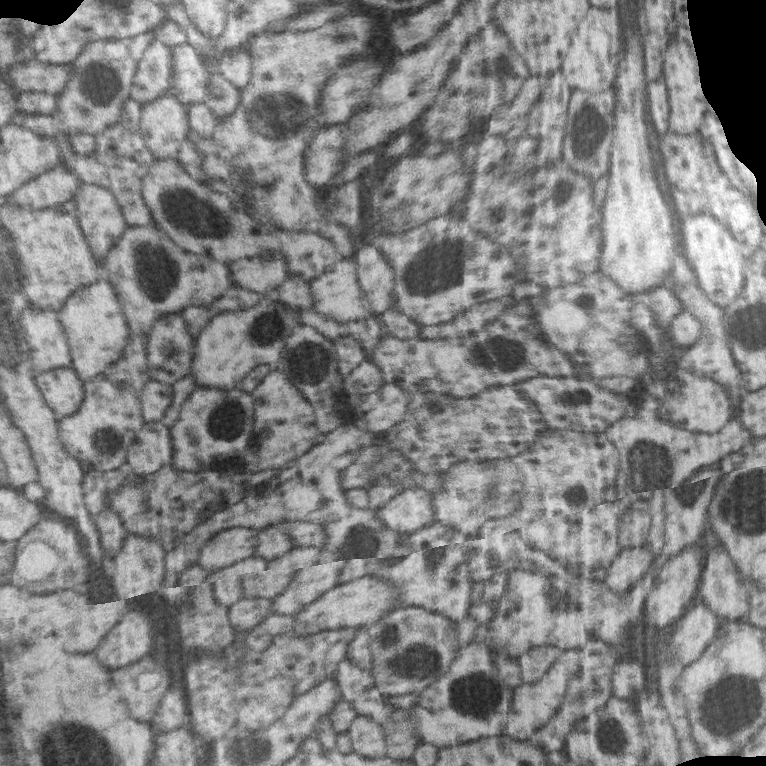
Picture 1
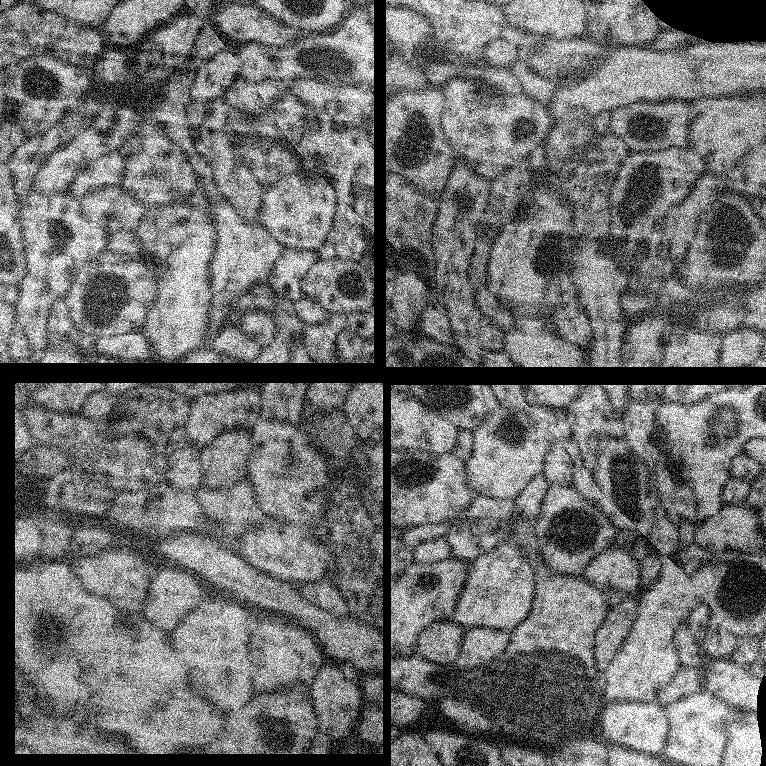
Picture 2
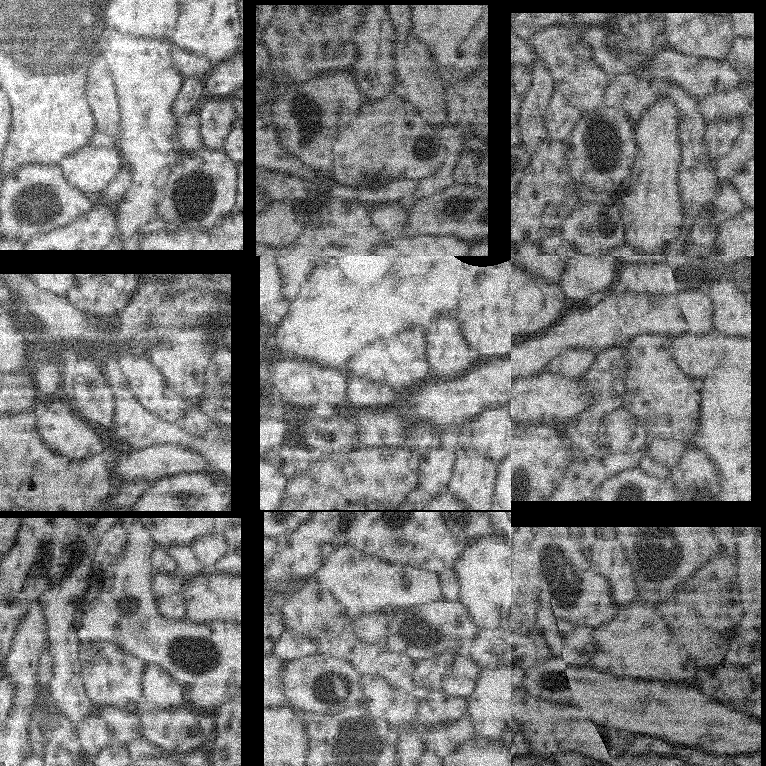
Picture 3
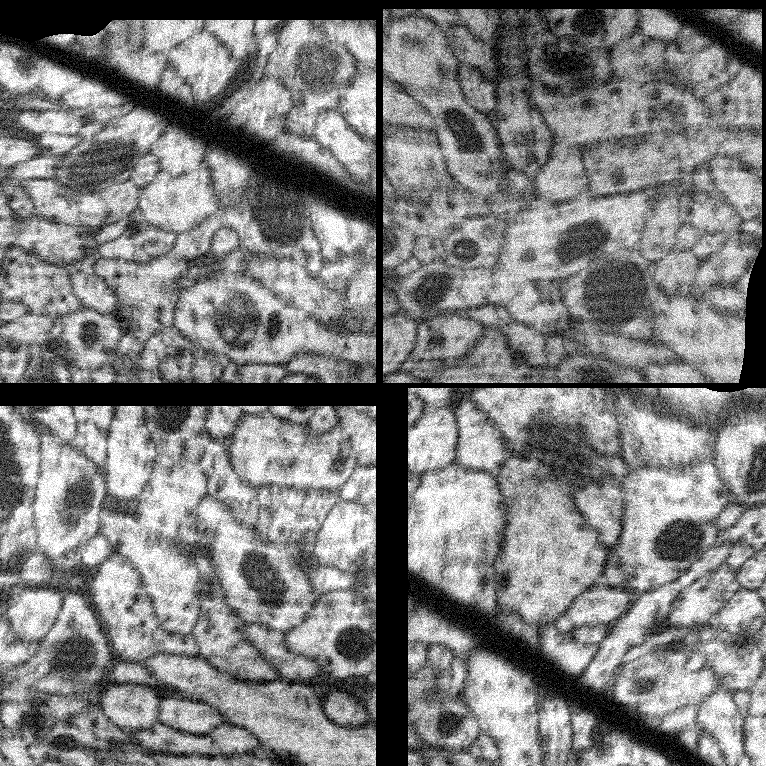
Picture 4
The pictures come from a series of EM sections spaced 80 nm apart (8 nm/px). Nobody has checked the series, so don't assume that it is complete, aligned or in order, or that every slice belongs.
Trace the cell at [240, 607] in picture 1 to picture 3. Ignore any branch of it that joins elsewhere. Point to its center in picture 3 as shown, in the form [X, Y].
[436, 466]

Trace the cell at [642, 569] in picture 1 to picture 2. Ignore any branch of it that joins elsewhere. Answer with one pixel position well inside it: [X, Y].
[215, 78]

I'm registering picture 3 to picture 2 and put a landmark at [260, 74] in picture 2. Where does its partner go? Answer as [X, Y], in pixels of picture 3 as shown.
[153, 421]

